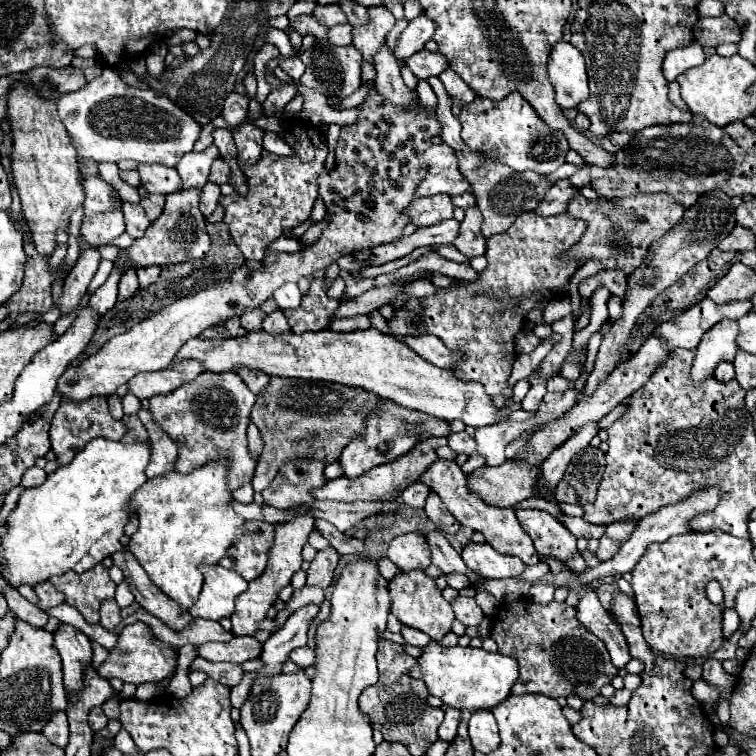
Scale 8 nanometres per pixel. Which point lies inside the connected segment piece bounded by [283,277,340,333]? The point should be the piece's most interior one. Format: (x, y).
(316, 311)

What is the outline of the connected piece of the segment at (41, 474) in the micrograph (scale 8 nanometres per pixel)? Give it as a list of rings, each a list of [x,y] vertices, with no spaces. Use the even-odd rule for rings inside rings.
[[[30,467],[26,473],[24,473],[24,477],[22,477],[22,485],[24,487],[38,487],[38,485],[42,485],[46,481],[46,471],[44,469],[40,469],[40,467]]]

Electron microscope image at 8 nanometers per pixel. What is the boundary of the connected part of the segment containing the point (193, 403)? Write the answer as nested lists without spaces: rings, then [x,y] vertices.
[[[200,373],[190,383],[184,383],[168,395],[156,395],[150,399],[150,411],[154,421],[178,443],[176,471],[188,473],[220,455],[230,455],[230,489],[238,489],[252,479],[256,461],[248,453],[246,427],[250,423],[250,411],[256,403],[256,395],[244,385],[238,373]]]

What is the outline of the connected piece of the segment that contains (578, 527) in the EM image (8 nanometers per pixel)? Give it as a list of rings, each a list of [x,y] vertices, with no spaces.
[[[560,513],[558,521],[560,521],[576,539],[580,539],[580,537],[584,537],[584,539],[600,539],[602,533],[604,533],[604,529],[606,529],[604,525],[592,525],[592,523],[584,521],[582,517],[570,517],[570,515],[566,515],[566,513]]]

